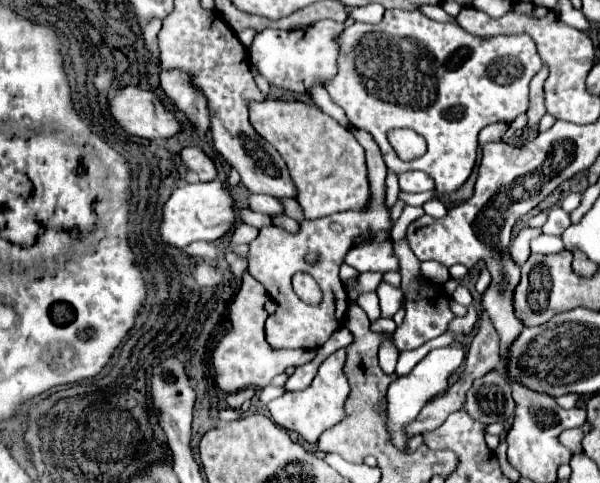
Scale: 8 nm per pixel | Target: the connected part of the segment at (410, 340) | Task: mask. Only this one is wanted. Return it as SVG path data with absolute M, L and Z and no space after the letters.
M406 240L402 242L394 242L394 252L396 256L400 258L400 274L402 274L402 288L408 296L408 302L406 302L406 316L404 316L404 322L396 328L394 332L394 344L398 350L414 350L414 348L420 348L422 344L426 344L428 340L440 336L446 332L448 328L448 322L454 318L454 314L450 312L450 306L448 306L448 298L440 298L440 288L438 286L432 286L432 284L424 284L420 280L420 262L418 258L410 252L410 246Z

